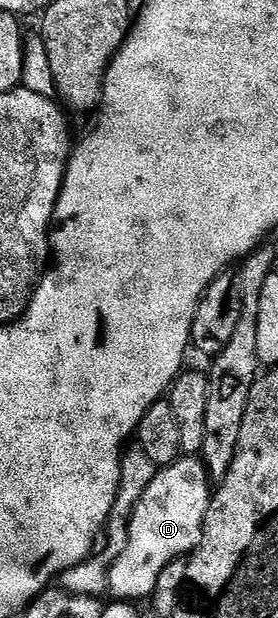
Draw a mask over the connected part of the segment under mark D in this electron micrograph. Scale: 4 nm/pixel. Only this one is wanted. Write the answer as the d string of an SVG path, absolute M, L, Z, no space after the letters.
M198 457L177 459L171 467L163 467L155 474L152 485L144 489L144 497L133 504L134 516L128 519L128 534L125 536L126 548L118 555L115 563L108 567L110 575L110 591L115 600L139 601L149 600L156 589L156 581L160 581L160 573L174 559L189 556L202 541L204 517L208 513L208 505L212 498L212 483L206 464Z

